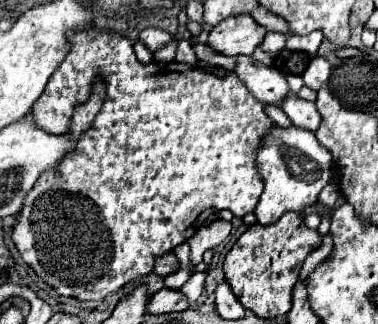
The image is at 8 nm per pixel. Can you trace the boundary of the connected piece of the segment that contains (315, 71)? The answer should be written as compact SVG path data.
M315 57L315 59L309 63L309 67L305 69L303 81L305 81L307 87L311 87L311 89L317 91L317 89L321 89L321 87L327 83L329 73L331 73L331 67L329 67L327 59Z

